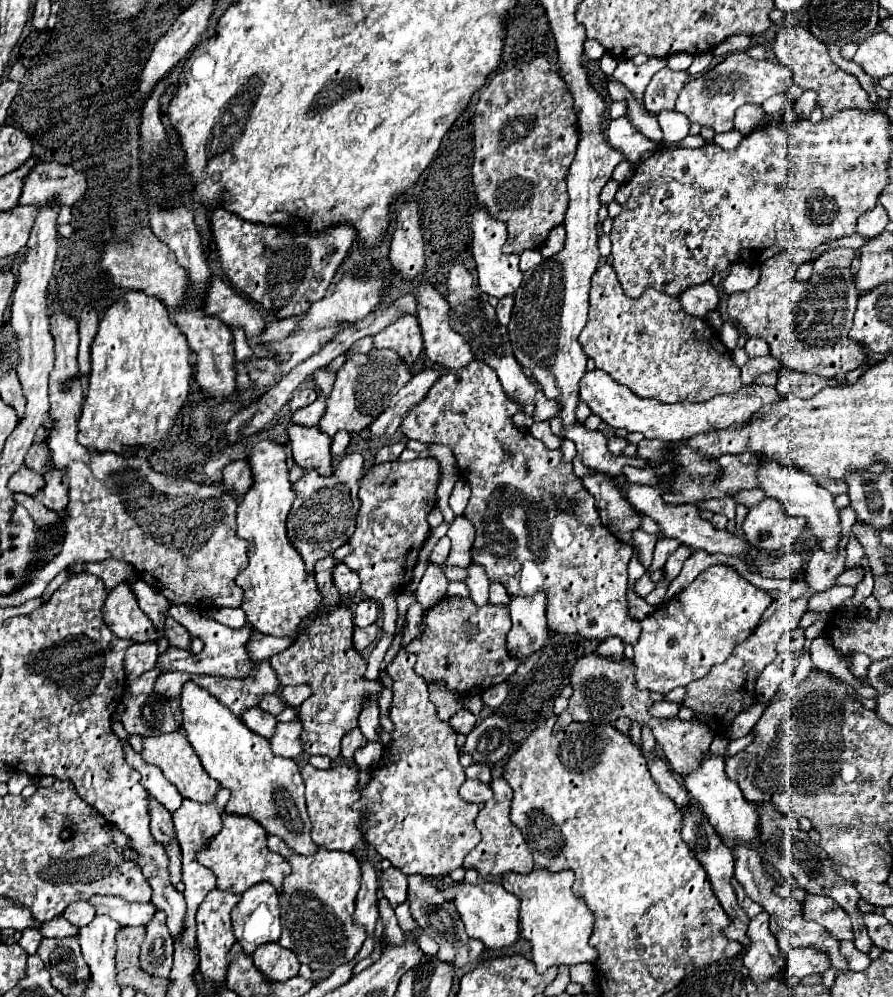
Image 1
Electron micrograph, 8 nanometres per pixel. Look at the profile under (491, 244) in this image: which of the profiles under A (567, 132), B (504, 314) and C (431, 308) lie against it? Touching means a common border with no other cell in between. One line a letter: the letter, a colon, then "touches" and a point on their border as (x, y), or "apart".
A: touches (505, 228)
B: touches (507, 296)
C: apart

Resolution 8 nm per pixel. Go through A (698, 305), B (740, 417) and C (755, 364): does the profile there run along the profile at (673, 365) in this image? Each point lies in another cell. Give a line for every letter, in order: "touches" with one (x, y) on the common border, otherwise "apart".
A: touches (688, 312)
B: touches (656, 398)
C: touches (740, 377)

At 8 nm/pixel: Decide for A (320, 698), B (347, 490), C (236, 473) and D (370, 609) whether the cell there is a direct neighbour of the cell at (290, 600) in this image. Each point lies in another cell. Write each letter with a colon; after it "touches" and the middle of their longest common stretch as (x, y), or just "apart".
A: touches (299, 637)
B: touches (287, 535)
C: touches (252, 477)
D: apart

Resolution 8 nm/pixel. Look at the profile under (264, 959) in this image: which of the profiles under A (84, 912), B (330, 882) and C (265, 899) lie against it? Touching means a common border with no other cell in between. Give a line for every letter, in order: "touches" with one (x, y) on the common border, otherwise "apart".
A: apart
B: touches (290, 950)
C: touches (263, 945)

